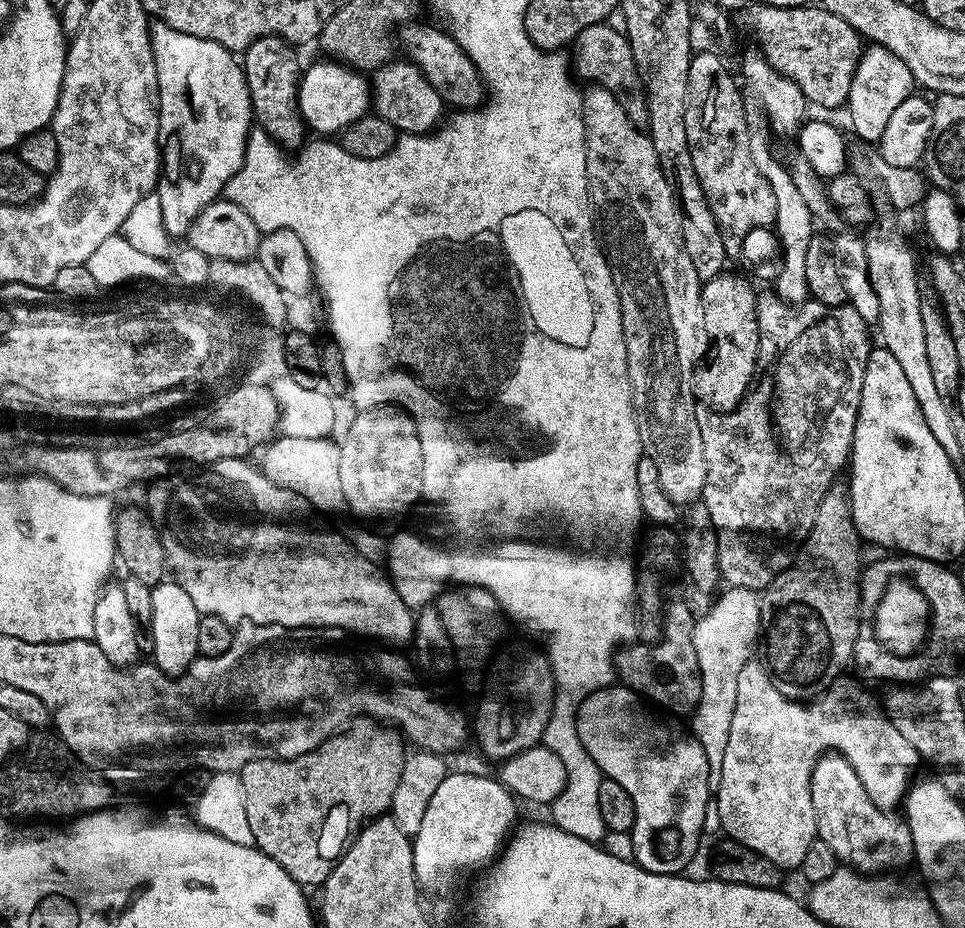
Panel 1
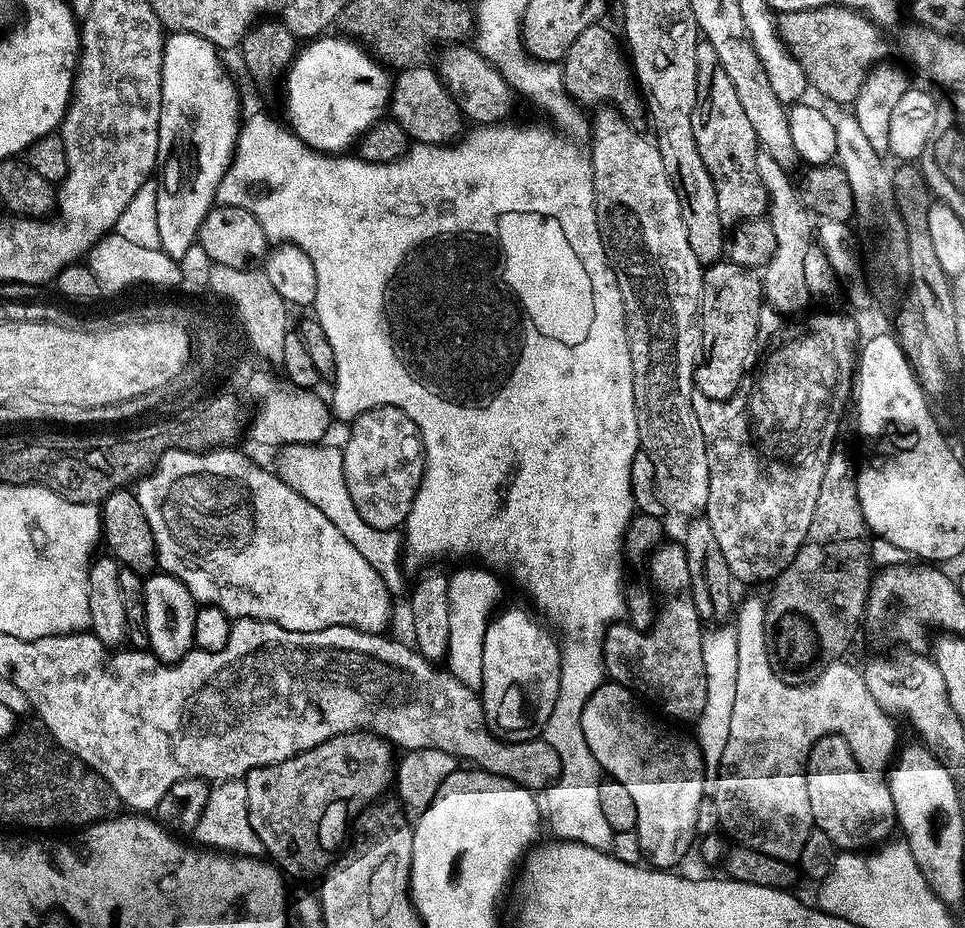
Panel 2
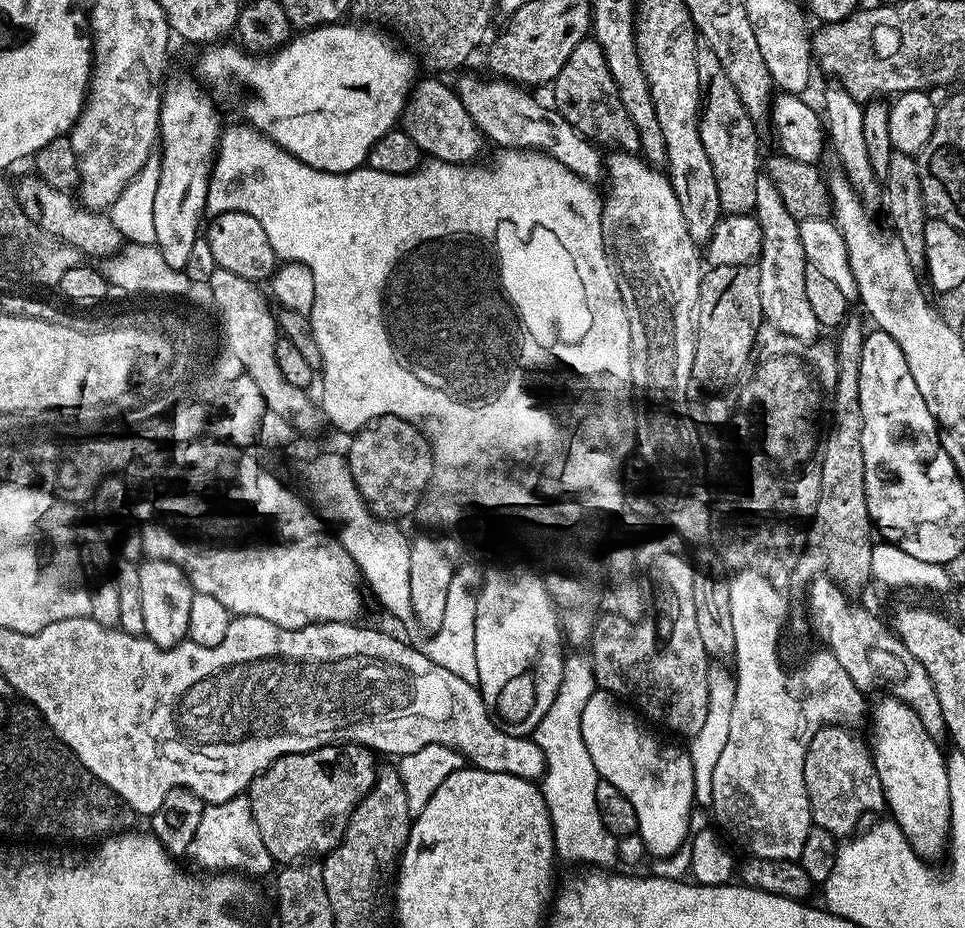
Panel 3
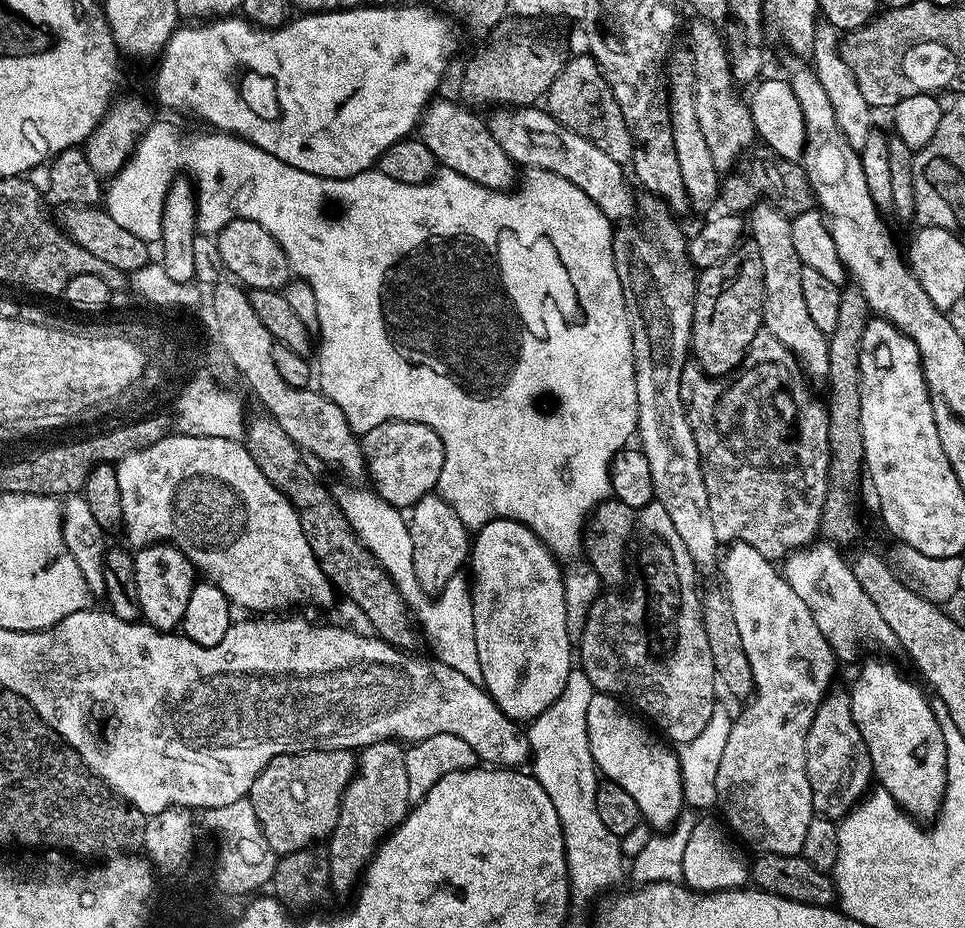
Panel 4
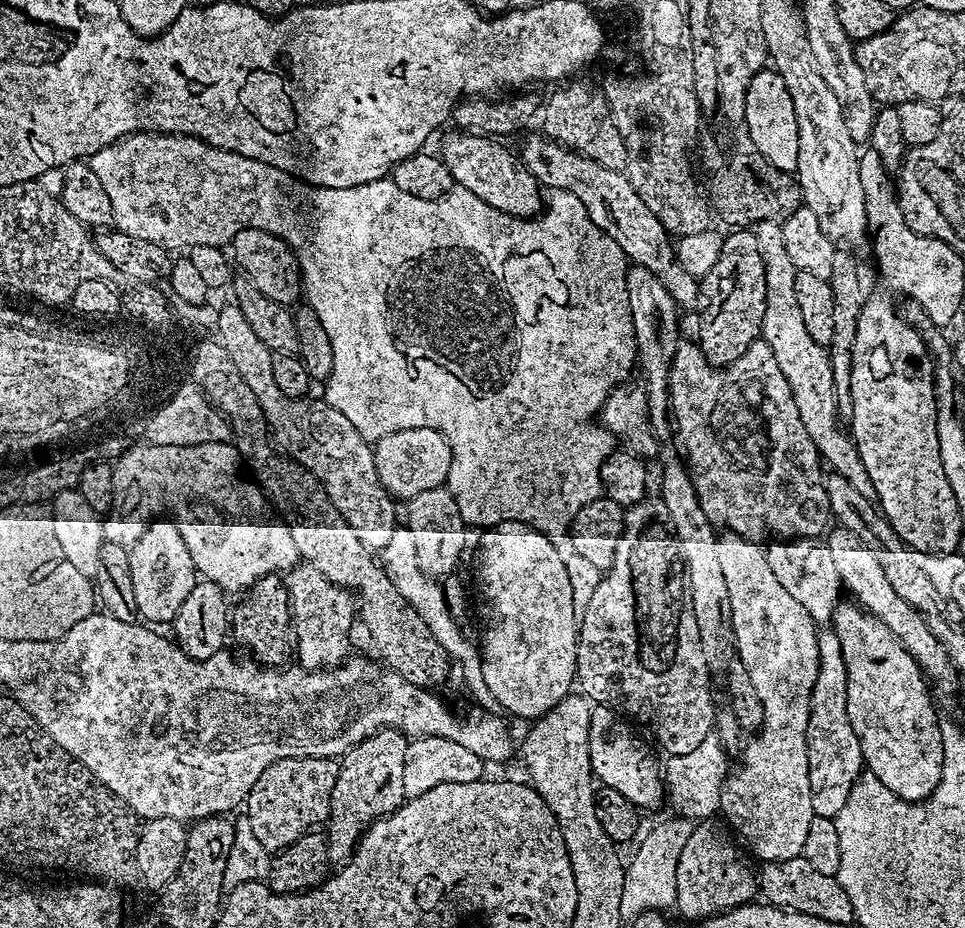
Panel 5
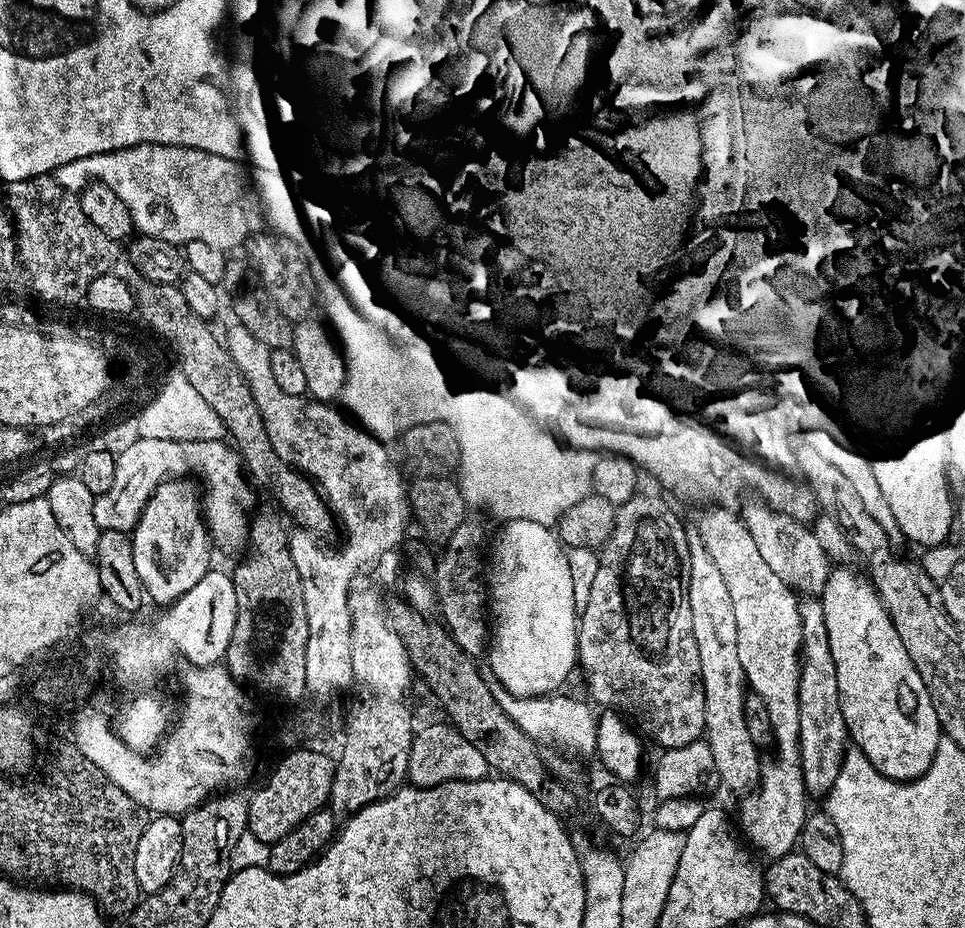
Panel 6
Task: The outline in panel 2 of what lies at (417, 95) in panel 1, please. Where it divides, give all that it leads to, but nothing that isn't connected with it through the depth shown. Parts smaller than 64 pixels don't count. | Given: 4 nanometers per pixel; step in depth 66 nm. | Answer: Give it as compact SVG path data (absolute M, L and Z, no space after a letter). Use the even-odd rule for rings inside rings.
M409 66L395 73L392 80L390 116L398 126L402 126L409 141L417 145L444 146L461 135L460 107L452 101L451 94L444 89L444 84L440 81L437 69L432 66Z

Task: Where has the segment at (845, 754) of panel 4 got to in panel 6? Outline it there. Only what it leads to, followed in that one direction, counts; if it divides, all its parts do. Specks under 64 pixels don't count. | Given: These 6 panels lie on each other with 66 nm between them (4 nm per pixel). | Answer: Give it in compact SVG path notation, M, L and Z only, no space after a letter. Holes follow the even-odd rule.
M804 598L799 601L802 622L800 647L800 686L798 710L800 718L800 765L804 771L804 784L809 797L827 797L844 765L845 753L850 748L846 718L842 718L842 702L838 698L838 670L834 670L834 654L830 654L830 638L826 634L826 618L819 599Z

